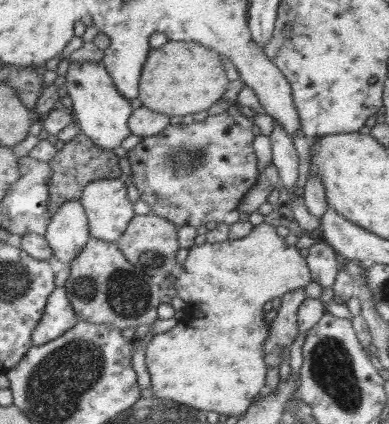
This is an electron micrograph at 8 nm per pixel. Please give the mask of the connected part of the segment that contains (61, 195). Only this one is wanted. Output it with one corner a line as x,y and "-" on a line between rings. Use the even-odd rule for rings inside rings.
78,132
73,139
60,144
60,148
49,162
53,171
49,183
49,215
69,199
80,199
84,188
97,179
117,179
122,173
119,168
119,156
113,150
102,149
83,132

